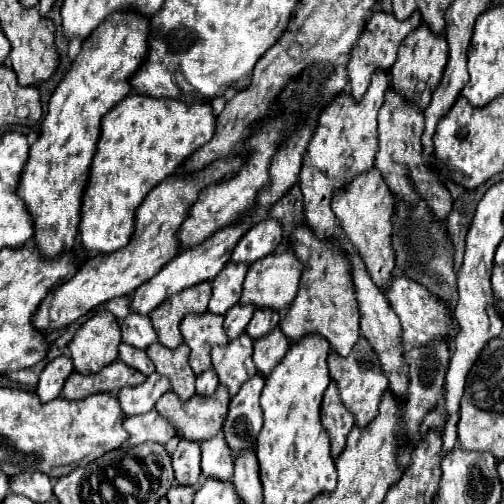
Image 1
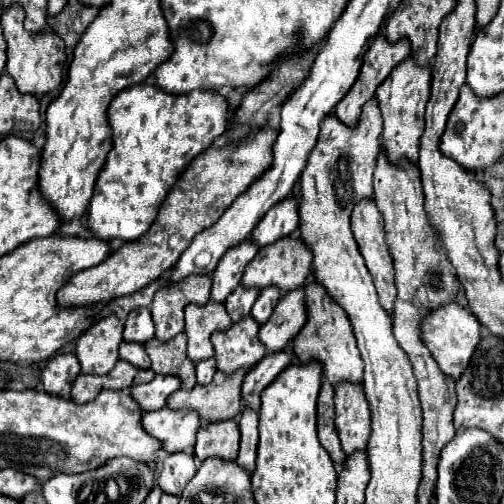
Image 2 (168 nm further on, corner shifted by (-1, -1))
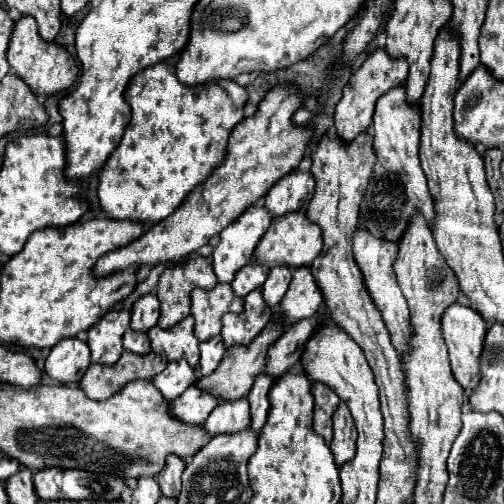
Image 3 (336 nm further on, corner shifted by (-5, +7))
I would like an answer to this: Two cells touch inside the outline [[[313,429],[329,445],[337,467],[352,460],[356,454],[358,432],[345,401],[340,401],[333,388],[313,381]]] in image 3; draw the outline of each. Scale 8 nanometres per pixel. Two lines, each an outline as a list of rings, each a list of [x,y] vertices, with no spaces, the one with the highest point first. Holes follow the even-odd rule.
[[[313,381],[312,393],[314,397],[313,429],[320,435],[325,443],[330,445],[333,440],[333,414],[337,411],[340,398],[333,388],[323,383]]]
[[[340,401],[333,414],[333,440],[329,445],[337,467],[352,460],[356,454],[358,432],[354,418],[345,401]]]

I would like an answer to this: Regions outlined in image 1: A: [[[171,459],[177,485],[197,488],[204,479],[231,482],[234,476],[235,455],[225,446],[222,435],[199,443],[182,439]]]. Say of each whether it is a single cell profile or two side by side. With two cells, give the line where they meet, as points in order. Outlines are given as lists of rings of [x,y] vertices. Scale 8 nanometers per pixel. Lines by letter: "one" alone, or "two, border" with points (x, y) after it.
A: two, border (201, 442), (200, 471), (204, 478)

